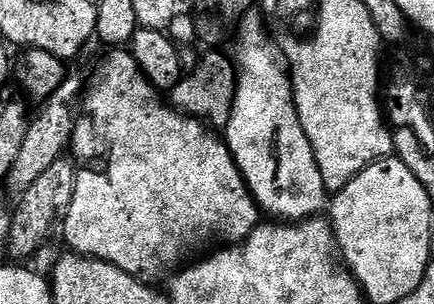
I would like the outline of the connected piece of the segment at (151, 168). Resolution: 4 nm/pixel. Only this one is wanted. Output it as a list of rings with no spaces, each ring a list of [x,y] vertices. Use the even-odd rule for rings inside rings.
[[[115,47],[109,53],[111,54],[100,63],[99,70],[96,71],[95,78],[91,81],[91,90],[88,93],[86,90],[85,96],[82,98],[81,112],[76,116],[75,127],[71,132],[71,141],[69,144],[70,156],[80,166],[83,164],[87,169],[79,167],[75,170],[73,203],[69,203],[67,216],[61,222],[61,233],[63,229],[63,237],[71,244],[68,246],[74,252],[84,257],[96,257],[99,261],[108,261],[111,265],[116,265],[121,271],[140,278],[144,282],[151,283],[154,282],[154,277],[165,276],[164,278],[166,278],[168,275],[174,274],[188,259],[194,258],[196,255],[202,254],[212,247],[238,245],[239,242],[244,241],[253,232],[256,225],[260,224],[261,210],[255,204],[255,198],[252,197],[243,176],[239,174],[239,168],[233,159],[230,149],[227,148],[226,140],[222,136],[214,137],[203,126],[206,124],[202,120],[196,119],[172,107],[164,98],[163,102],[159,98],[162,96],[157,92],[155,86],[149,83],[149,79],[141,71],[141,67],[137,63],[135,56],[126,48]]]

